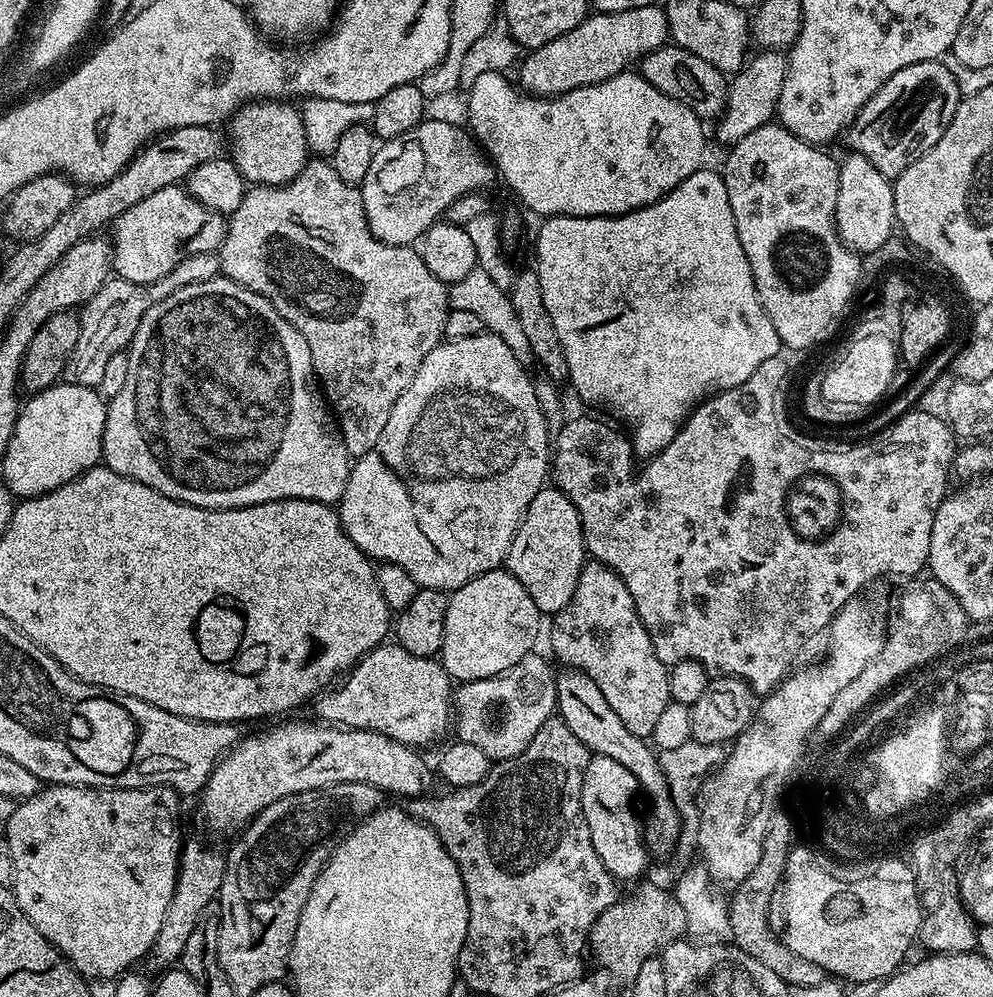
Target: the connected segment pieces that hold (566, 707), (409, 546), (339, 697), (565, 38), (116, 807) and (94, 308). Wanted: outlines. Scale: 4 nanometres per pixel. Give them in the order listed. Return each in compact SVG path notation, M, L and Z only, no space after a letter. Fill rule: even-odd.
M561 669L556 676L556 712L559 719L570 726L578 742L587 746L589 753L606 758L614 758L614 762L622 762L630 774L634 774L639 791L648 795L648 816L643 817L644 843L649 853L668 856L676 847L679 836L680 822L678 810L671 799L666 774L660 769L657 753L647 739L630 734L622 718L610 710L610 702L602 698L602 690L594 686L594 680L585 672L576 669Z
M487 330L470 338L445 339L434 350L430 350L430 354L426 354L422 366L418 366L418 374L414 374L414 382L410 382L398 402L394 402L394 410L390 410L390 419L382 429L382 438L378 438L374 450L362 454L351 465L346 490L338 501L340 524L358 550L362 550L373 561L402 566L402 570L406 570L406 574L410 574L410 578L414 578L421 588L455 590L482 574L497 571L503 565L510 542L528 512L530 502L534 502L541 488L545 487L547 480L544 479L550 476L550 430L538 406L533 377L528 375L529 369L518 364L513 351L502 338Z
M385 642L353 664L347 675L315 704L321 721L370 730L409 746L421 746L444 735L448 723L453 723L454 681L439 659L415 656L395 642Z
M656 2L634 10L589 14L574 30L531 49L525 55L528 57L519 61L518 84L525 93L534 96L559 96L562 92L614 78L646 54L657 52L669 40L668 19Z
M54 784L45 787L34 798L19 801L13 807L16 809L9 814L6 838L14 854L12 884L18 906L26 914L26 918L34 922L38 934L49 940L68 959L69 964L89 981L115 981L135 965L132 964L135 960L140 960L143 956L145 959L151 953L158 938L158 930L162 930L162 922L166 918L166 910L170 906L176 875L180 869L180 800L181 797L173 788L85 788L78 784Z
M203 252L178 262L174 270L170 270L170 274L166 274L164 278L158 278L158 282L135 284L129 280L110 278L90 297L79 313L78 346L74 346L74 354L70 354L66 362L63 383L77 384L87 388L99 386L102 382L102 374L105 373L106 362L114 354L125 351L131 344L150 306L162 302L162 298L174 294L174 290L182 286L190 286L194 282L206 282L218 275L221 275L219 255L216 252Z

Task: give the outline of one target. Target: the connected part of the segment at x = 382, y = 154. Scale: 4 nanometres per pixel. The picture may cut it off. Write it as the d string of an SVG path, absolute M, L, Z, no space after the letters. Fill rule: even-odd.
M425 118L421 124L414 126L414 130L406 130L406 134L398 134L398 138L385 140L377 147L374 162L370 162L370 171L367 172L364 183L359 185L366 222L376 238L387 244L415 245L443 217L454 198L487 189L492 176L494 180L492 161L476 143L471 131L461 128L448 120Z

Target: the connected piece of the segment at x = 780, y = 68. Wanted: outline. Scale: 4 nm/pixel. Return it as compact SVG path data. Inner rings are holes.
M760 50L757 53L756 57L753 55L744 67L731 77L728 104L724 108L723 116L715 121L716 136L724 146L738 143L742 138L746 138L746 134L750 134L750 130L758 130L764 124L773 123L776 116L782 82L786 82L788 73L788 58L780 50Z

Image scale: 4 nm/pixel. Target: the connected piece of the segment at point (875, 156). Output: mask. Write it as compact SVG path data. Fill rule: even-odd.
M943 59L914 62L914 66L906 66L906 70L898 70L898 74L889 78L874 98L862 106L846 133L849 149L870 158L883 176L898 177L906 166L942 138L961 99L958 82L954 82L954 74L946 70Z

